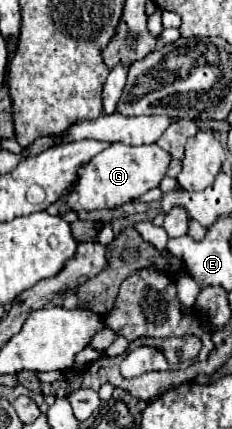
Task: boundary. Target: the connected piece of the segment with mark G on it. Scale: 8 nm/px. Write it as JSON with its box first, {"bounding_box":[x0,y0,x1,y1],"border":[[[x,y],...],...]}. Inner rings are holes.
{"bounding_box":[47,142,171,214],"border":[[[115,142],[111,144],[107,150],[103,150],[101,154],[97,154],[87,166],[83,166],[79,170],[79,178],[77,184],[73,188],[73,192],[51,204],[47,208],[49,214],[61,214],[67,210],[97,210],[97,208],[113,208],[113,206],[121,206],[141,194],[145,194],[151,188],[157,188],[159,182],[163,180],[163,176],[167,174],[167,166],[171,162],[171,154],[165,152],[163,148],[159,148],[157,144],[149,144],[149,146],[129,146],[129,144],[121,144]]]}

